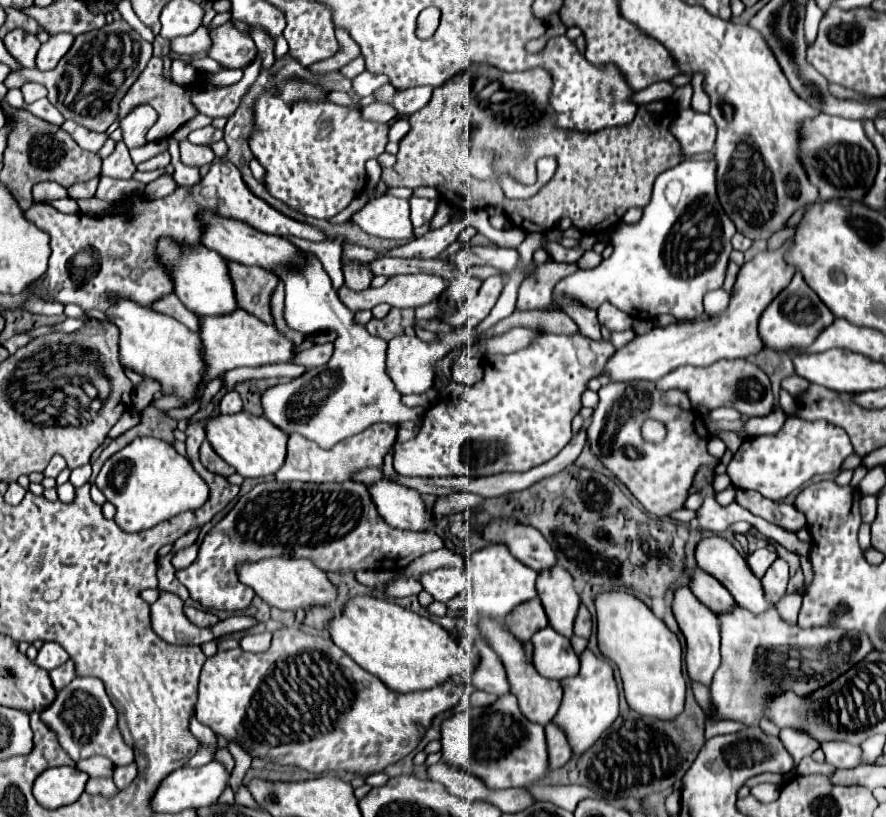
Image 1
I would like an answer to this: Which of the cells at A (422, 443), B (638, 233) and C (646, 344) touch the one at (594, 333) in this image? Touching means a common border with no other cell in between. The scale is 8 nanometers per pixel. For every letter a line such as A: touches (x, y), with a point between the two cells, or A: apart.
A: touches (584, 335)
B: touches (582, 304)
C: apart

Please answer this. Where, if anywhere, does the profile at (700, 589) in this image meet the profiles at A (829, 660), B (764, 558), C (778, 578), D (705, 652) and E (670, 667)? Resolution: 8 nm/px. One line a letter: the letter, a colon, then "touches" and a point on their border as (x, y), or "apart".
A: touches (726, 610)
B: apart
C: apart
D: touches (700, 601)
E: apart

